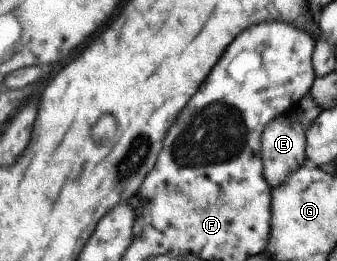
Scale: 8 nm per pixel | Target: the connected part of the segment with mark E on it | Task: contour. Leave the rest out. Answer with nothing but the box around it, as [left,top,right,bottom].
[260,115,305,185]

